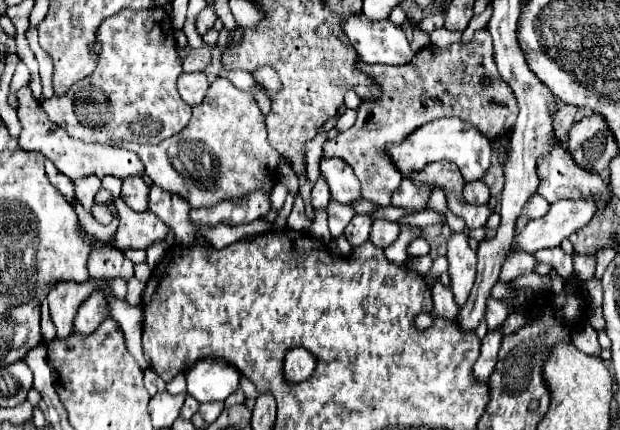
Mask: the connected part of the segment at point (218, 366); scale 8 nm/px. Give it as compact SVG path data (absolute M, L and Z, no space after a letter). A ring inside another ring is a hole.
M201 360L187 372L187 392L199 402L225 402L239 388L239 372L221 360Z

